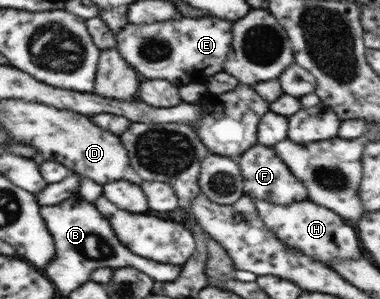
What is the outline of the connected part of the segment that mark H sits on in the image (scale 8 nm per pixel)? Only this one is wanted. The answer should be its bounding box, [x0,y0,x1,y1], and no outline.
[255,199,360,265]

